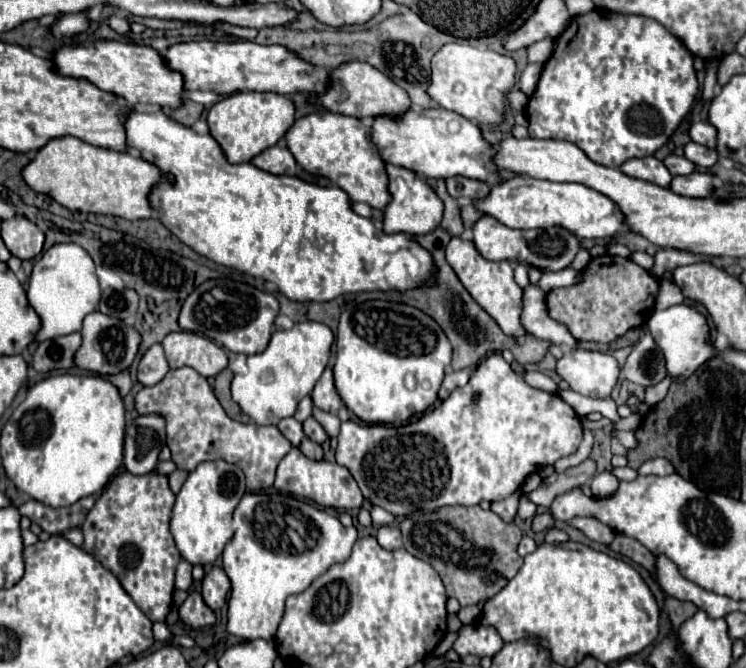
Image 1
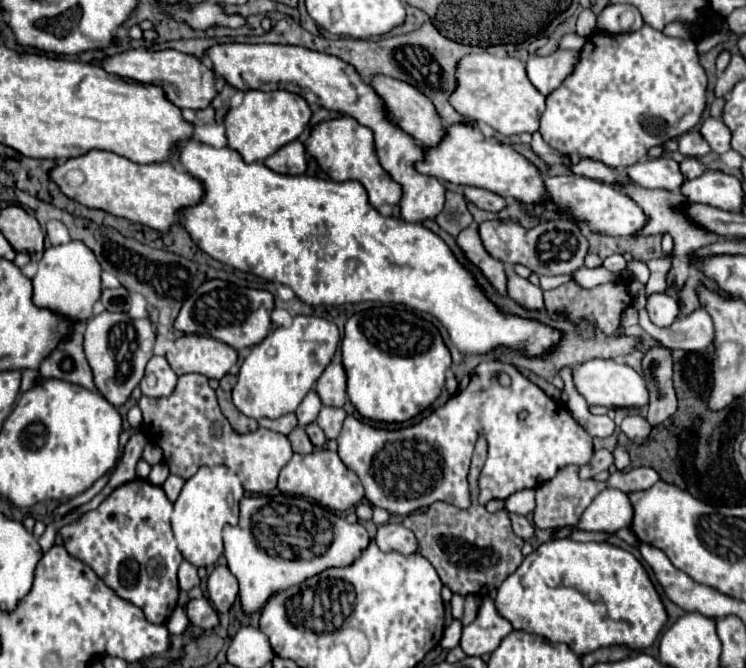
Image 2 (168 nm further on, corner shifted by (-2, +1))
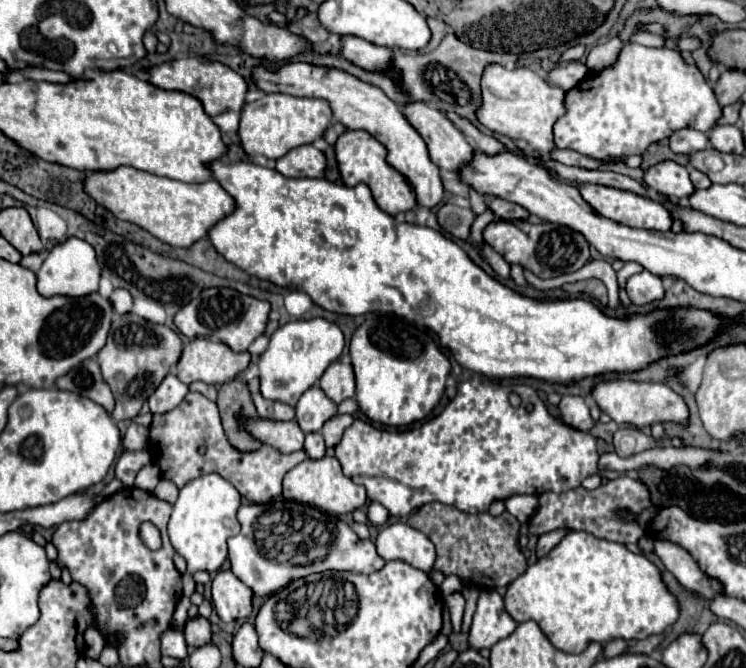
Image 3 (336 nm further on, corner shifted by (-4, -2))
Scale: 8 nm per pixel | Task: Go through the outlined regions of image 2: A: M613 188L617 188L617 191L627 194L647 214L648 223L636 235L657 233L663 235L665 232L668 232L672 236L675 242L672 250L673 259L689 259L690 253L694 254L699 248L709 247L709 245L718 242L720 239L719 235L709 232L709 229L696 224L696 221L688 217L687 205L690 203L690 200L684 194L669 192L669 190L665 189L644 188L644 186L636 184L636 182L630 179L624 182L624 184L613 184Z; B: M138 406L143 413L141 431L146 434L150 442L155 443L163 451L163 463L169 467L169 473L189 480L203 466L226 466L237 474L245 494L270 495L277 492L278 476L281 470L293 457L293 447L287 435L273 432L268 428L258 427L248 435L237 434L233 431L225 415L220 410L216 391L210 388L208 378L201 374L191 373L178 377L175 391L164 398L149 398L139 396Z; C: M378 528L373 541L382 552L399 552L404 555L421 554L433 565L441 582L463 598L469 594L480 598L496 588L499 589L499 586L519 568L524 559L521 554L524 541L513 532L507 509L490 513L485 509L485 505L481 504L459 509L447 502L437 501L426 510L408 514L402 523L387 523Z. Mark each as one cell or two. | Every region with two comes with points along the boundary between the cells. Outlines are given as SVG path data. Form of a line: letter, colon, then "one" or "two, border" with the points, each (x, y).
A: one
B: one
C: two, border (402, 522), (416, 538), (418, 552)

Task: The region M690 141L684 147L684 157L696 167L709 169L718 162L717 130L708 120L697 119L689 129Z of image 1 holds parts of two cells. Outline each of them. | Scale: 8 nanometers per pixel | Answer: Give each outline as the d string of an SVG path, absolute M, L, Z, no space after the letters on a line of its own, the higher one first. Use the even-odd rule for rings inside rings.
M694 120L688 134L690 141L711 149L716 148L717 130L708 120Z
M689 141L684 147L684 157L695 164L696 167L702 167L703 169L709 169L718 162L718 154L716 148L705 147Z

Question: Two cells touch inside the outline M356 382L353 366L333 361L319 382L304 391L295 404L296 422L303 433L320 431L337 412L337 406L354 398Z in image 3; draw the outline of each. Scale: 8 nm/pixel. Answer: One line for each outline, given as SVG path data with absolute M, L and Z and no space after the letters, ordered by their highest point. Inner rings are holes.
M333 361L319 378L319 388L323 393L339 405L342 401L354 398L356 392L356 382L354 378L353 366L341 361Z
M319 384L304 391L294 408L296 422L306 434L320 431L324 423L337 412L337 405L327 398Z

